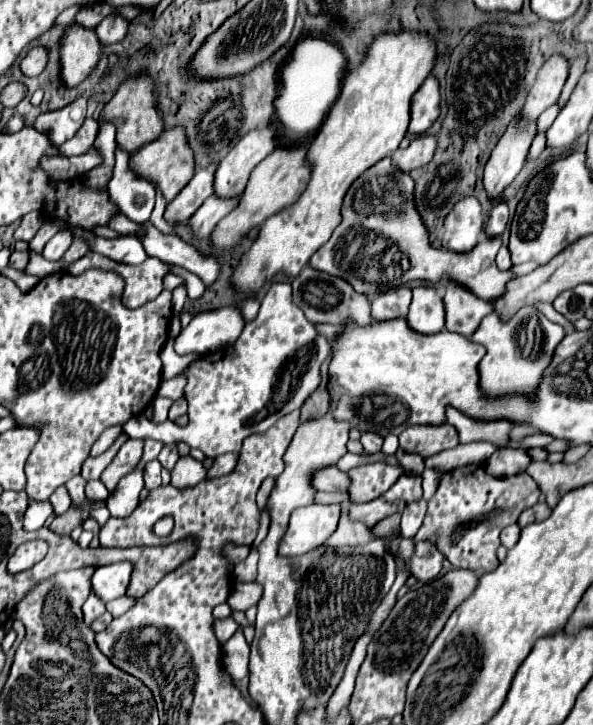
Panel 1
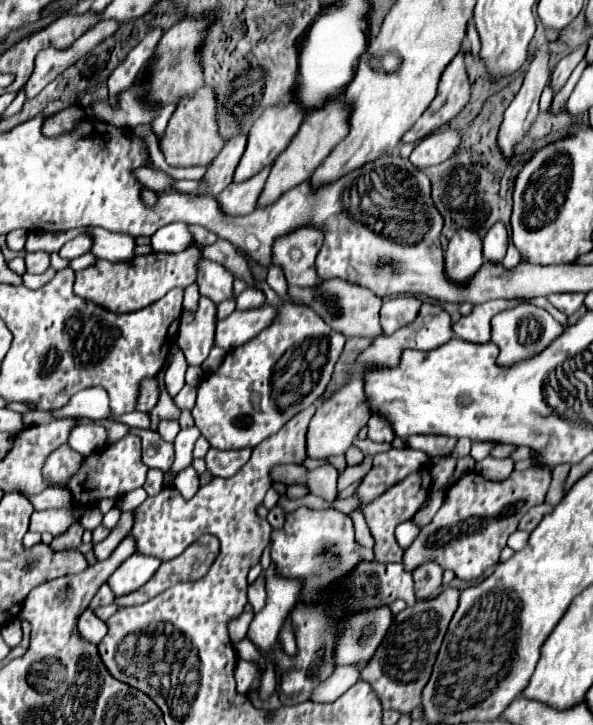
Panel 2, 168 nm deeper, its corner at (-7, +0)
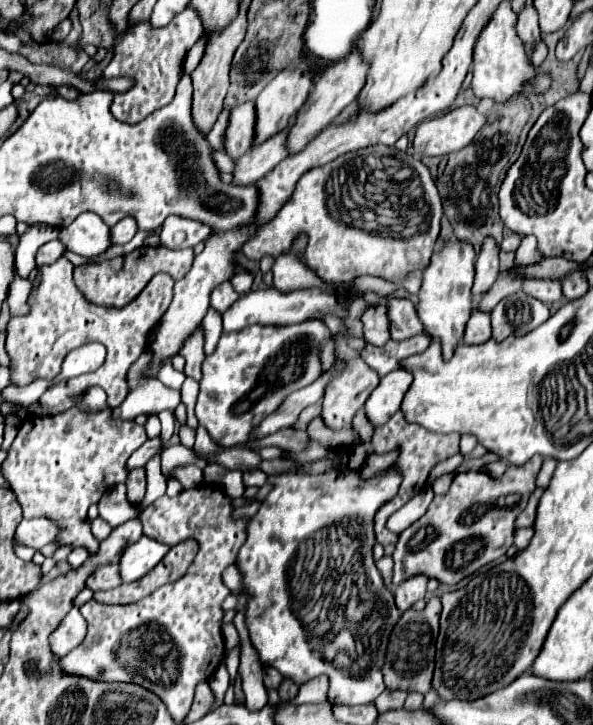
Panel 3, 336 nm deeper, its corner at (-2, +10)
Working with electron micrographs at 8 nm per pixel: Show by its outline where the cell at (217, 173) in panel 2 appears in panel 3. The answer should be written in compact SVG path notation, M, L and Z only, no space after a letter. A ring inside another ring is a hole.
M245 101L243 105L237 105L231 109L227 137L225 137L225 151L229 157L237 159L253 143L255 135L255 101Z

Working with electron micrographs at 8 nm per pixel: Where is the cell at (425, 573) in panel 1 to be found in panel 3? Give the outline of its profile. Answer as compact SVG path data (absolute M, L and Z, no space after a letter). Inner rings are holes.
M411 577L411 581L403 581L403 585L399 585L399 589L393 591L399 611L405 613L417 601L425 599L425 591L427 591L427 577Z

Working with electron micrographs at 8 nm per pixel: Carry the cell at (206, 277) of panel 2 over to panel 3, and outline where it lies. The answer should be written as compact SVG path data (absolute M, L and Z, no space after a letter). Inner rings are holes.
M223 283L219 289L215 289L215 293L211 293L211 307L217 313L225 313L235 301L239 299L239 295L235 293L235 289L231 287L231 283Z

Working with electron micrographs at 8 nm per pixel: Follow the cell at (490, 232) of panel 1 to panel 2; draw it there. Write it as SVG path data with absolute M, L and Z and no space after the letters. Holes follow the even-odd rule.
M494 223L486 237L484 237L484 259L492 261L492 263L500 263L506 255L506 247L508 247L508 231L504 223Z

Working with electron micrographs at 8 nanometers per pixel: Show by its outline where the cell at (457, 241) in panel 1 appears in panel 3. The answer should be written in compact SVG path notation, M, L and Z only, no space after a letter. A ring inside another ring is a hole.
M449 241L443 245L441 251L433 253L429 267L423 271L423 281L419 289L419 303L417 303L417 315L423 323L425 333L431 339L437 339L441 343L443 359L449 361L457 349L457 345L463 339L465 325L473 311L471 301L471 285L475 275L475 251L471 243L463 241Z

